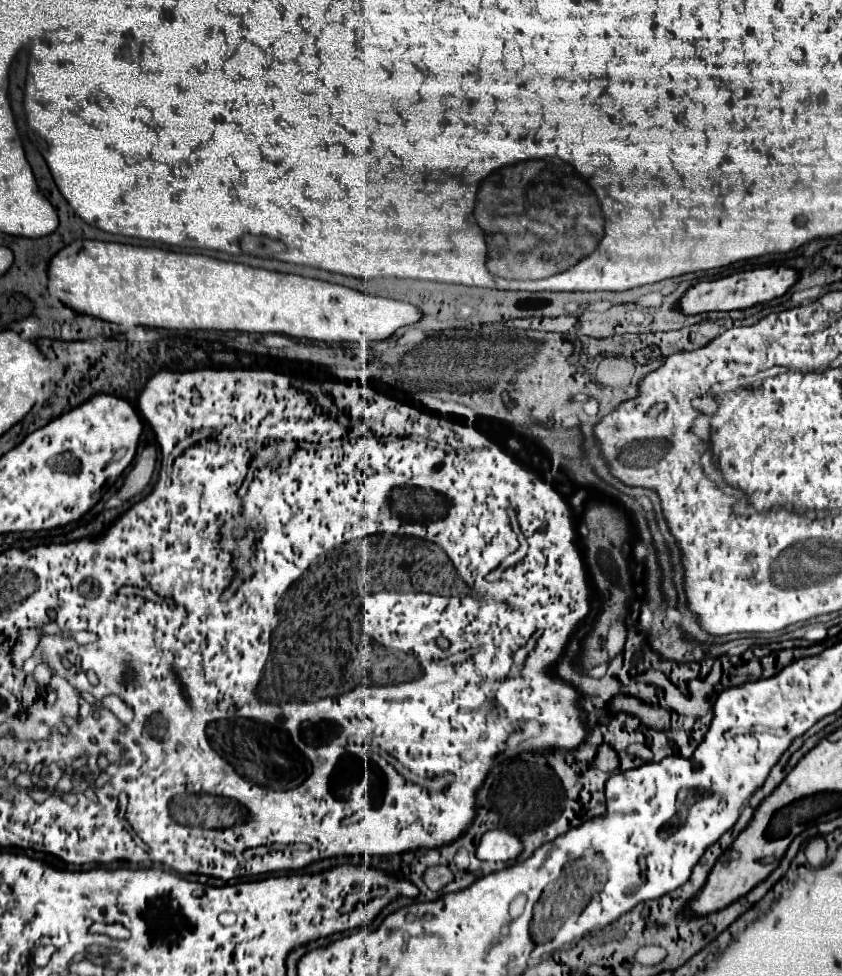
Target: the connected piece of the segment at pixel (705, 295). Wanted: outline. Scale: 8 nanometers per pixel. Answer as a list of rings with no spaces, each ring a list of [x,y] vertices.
[[[764,267],[764,269],[732,273],[730,277],[716,279],[716,281],[704,281],[704,283],[698,283],[692,289],[688,289],[680,301],[680,309],[688,315],[698,315],[698,313],[706,313],[706,311],[748,309],[758,303],[766,303],[776,297],[782,297],[798,281],[798,277],[800,277],[800,273],[790,267]]]

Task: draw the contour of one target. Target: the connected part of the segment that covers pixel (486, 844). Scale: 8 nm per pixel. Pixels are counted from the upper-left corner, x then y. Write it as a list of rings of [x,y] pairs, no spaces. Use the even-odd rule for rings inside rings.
[[[488,831],[482,837],[476,855],[478,859],[486,861],[514,861],[520,857],[520,849],[522,841],[516,835],[508,835],[504,831]]]

